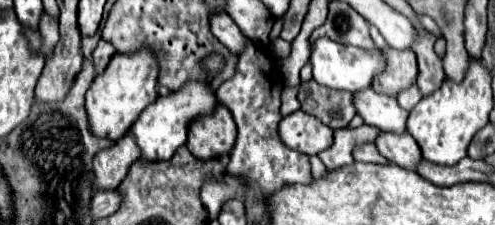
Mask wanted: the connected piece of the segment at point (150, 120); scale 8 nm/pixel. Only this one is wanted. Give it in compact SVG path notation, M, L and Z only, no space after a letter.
M187 80L189 84L183 84L183 88L167 94L167 96L157 96L157 100L147 106L135 124L131 126L131 132L135 134L135 140L143 152L141 158L145 160L169 160L179 146L187 142L187 130L189 122L197 120L201 116L209 116L215 112L219 100L215 92L209 90L209 80L199 82L199 80Z

